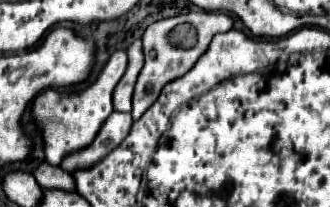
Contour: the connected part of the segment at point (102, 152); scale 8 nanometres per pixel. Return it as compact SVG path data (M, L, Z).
M114 111L104 123L104 127L100 129L100 133L96 135L94 143L66 157L62 163L62 169L68 173L74 173L76 169L82 169L82 167L94 167L94 163L100 163L102 157L106 157L112 149L116 149L124 141L124 137L130 133L130 127L132 127L130 113Z

